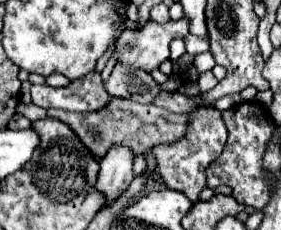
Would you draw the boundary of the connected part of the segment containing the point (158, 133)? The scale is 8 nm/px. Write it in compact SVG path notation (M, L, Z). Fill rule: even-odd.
M113 99L111 109L95 111L95 113L71 113L63 109L47 109L47 117L59 119L61 123L69 125L97 161L101 161L103 155L113 145L129 147L137 157L141 153L147 153L157 143L171 143L183 137L183 129L187 129L187 115L189 113L177 115L155 105L141 105L141 103L127 101L127 99Z

